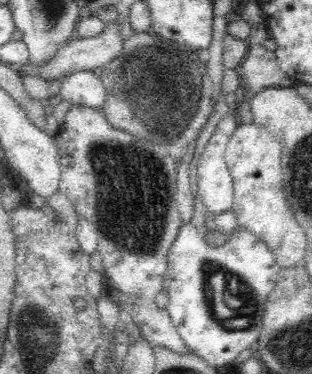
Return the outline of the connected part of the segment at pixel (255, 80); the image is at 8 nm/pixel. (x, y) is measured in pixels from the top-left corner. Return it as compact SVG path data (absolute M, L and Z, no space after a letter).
M259 45L248 49L247 57L235 69L247 96L265 88L292 87L292 80L280 67L273 50Z

